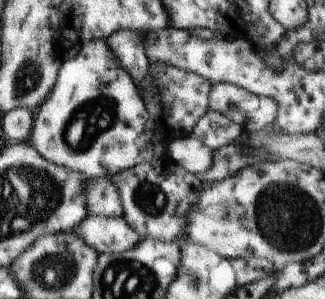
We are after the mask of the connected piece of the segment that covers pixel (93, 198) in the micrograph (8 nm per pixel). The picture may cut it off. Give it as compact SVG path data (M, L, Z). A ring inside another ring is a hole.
M90 178L85 184L87 213L95 216L122 217L118 190L109 178Z

